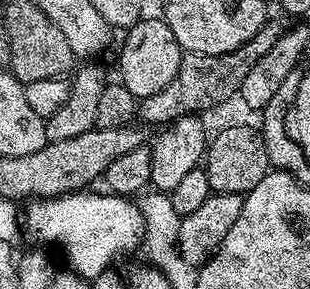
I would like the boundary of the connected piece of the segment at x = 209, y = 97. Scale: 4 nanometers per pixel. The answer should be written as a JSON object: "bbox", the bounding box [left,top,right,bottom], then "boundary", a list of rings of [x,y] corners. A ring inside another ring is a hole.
{"bbox":[139,21,283,125],"boundary":[[[270,21],[247,41],[247,45],[239,45],[231,53],[222,55],[190,55],[188,53],[181,56],[181,68],[179,73],[175,73],[175,81],[167,85],[167,89],[159,89],[151,97],[140,100],[139,115],[146,124],[157,123],[156,125],[168,125],[174,123],[179,117],[184,115],[197,115],[201,111],[209,111],[212,107],[217,107],[220,103],[225,103],[229,98],[236,96],[240,92],[243,81],[247,78],[247,73],[258,64],[259,60],[266,55],[271,45],[279,41],[283,32],[282,25],[276,21]]]}

